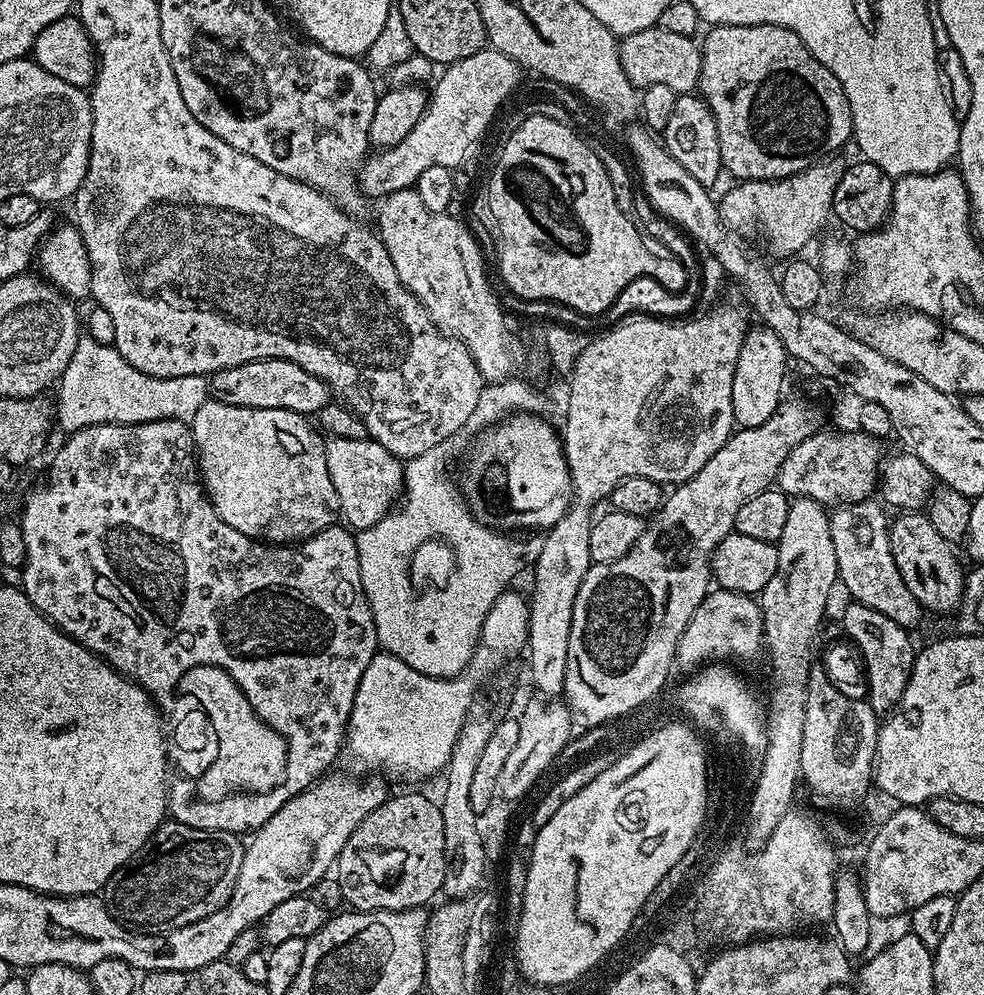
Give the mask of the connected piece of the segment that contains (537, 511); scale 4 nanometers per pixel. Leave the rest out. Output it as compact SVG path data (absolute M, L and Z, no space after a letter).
M518 412L505 416L499 424L483 429L475 437L476 445L468 456L468 468L464 472L462 488L465 493L476 492L481 484L488 496L494 495L499 488L504 488L508 509L500 516L501 529L547 530L554 527L564 517L565 510L572 505L572 479L564 457L564 442L561 433L557 429L555 432L544 419L540 414Z

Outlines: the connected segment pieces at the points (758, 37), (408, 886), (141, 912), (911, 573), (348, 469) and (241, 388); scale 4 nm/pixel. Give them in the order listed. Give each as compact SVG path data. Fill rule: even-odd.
M722 24L712 26L707 29L708 37L702 40L701 52L701 76L698 87L699 95L704 97L705 104L712 111L714 122L718 126L718 146L720 147L720 163L723 171L728 172L737 181L741 180L781 180L787 176L798 174L802 170L806 170L811 164L817 164L820 160L831 157L844 143L853 139L852 134L852 115L850 114L850 102L846 98L846 90L842 86L842 82L838 82L838 78L834 78L834 74L830 74L830 70L826 70L826 66L822 66L822 62L818 62L818 58L814 58L814 54L810 54L810 50L806 50L806 46L802 42L802 38L798 38L798 34L794 34L790 30L786 30L782 26L770 26L769 24L755 24L754 26L738 26L737 24Z
M420 792L389 795L388 801L374 810L346 838L334 865L334 876L340 879L340 892L349 909L358 912L401 912L407 908L428 906L444 891L446 878L446 834L442 834L442 810L435 799Z
M165 822L157 828L152 839L109 878L102 889L102 899L112 911L113 918L125 928L142 932L165 932L190 926L190 922L198 922L214 914L214 910L222 910L222 906L226 906L238 882L244 849L241 837L234 833L198 830L194 826Z
M904 510L897 516L900 517L891 521L888 537L898 574L902 574L902 582L910 586L910 594L918 598L921 609L955 613L960 601L964 599L966 568L960 565L952 549L955 548L953 541L942 538L942 534L934 530L930 518L923 511Z
M328 436L324 440L326 470L330 470L330 482L334 482L334 494L338 494L339 515L349 529L359 530L374 526L392 511L404 491L404 464L386 446L376 440L362 438L338 438Z
M255 360L242 366L227 368L214 372L210 377L211 395L215 399L226 402L230 406L246 406L247 408L277 408L290 410L308 418L319 413L322 406L330 403L330 393L326 382L322 382L314 374L302 370L289 360Z

